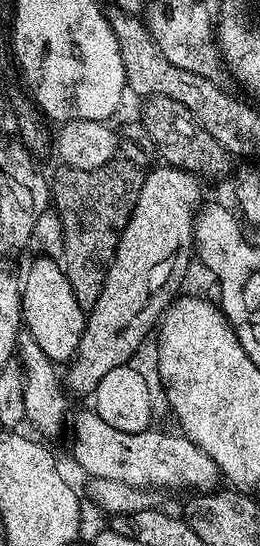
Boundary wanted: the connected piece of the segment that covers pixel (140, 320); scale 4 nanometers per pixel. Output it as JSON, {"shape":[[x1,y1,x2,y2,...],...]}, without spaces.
{"shape":[[160,164,157,170,147,171,144,174,144,187,140,189,140,195,138,200,134,204,134,212,130,216,130,220,126,224,126,228,120,233,120,239,118,240,118,248,116,254,112,257,111,264,108,265,108,271,104,277,104,284,100,287,98,292,98,300,92,306,91,310,87,311,84,320,84,331,80,337,80,343,76,348,76,355,70,359,67,363,66,369,68,369,68,382,66,378,66,386,69,391,73,390,76,394,91,395,93,391,98,388,99,381,102,380,108,372,118,368,119,366,127,366,133,360,132,357,136,354,136,349,144,342,144,337,148,333,157,329,158,323,165,310,168,309,170,303,177,297,178,291,176,289,180,286,180,281,184,278,184,273,188,270,188,261,193,261,194,258,194,243,192,241,192,224,194,221,194,208,201,205,202,199,200,199,200,186,202,186,201,179,197,178,195,174,186,172,185,170,178,170,175,166,169,166,167,164]]}

